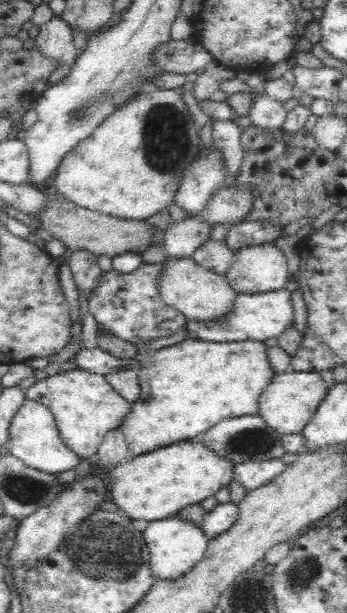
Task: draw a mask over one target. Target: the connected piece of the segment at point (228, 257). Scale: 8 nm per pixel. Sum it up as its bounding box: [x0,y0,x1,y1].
[190,238,234,276]

